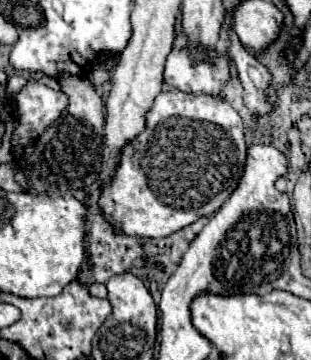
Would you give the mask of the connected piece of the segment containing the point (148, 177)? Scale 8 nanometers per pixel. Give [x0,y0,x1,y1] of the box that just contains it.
[100,92,246,238]

